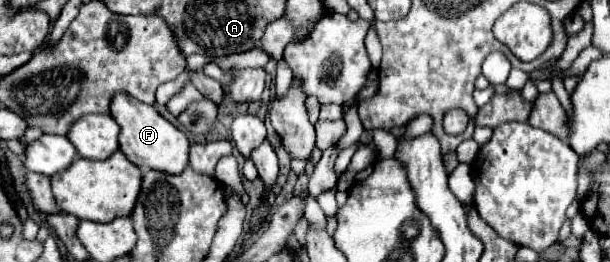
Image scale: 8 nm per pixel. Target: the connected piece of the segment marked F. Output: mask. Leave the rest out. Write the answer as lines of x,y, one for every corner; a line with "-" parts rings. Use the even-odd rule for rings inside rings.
118,94
112,98
112,118
120,124
120,150
128,156
130,162
142,170
162,170
168,174
180,174
188,166
190,140
188,136
162,118
154,106
148,106
128,94

